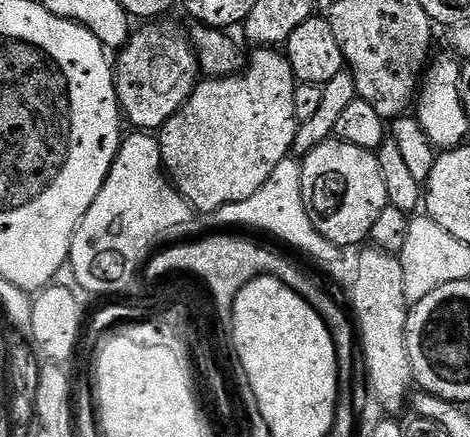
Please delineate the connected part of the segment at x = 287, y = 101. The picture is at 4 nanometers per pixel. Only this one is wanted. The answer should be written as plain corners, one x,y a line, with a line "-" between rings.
257,48
252,52
254,54
248,55
247,65
239,73
232,74
229,78
205,78
198,81
187,100
187,104
183,104
183,108
179,112
175,112
175,116
171,116
171,120
167,120
167,124
162,126
159,131
161,164
165,168
169,181
176,186
177,191
184,196
185,201
194,211
202,210
203,213
212,215
227,204
235,204
239,200
247,200
251,196
255,196
255,192
259,192
259,188
263,188
263,184
267,184
267,176
271,176
271,172
275,172
275,168
279,168
283,159
290,157
299,125
295,116
295,88
299,84
298,80
293,75
293,69
288,58
280,49

